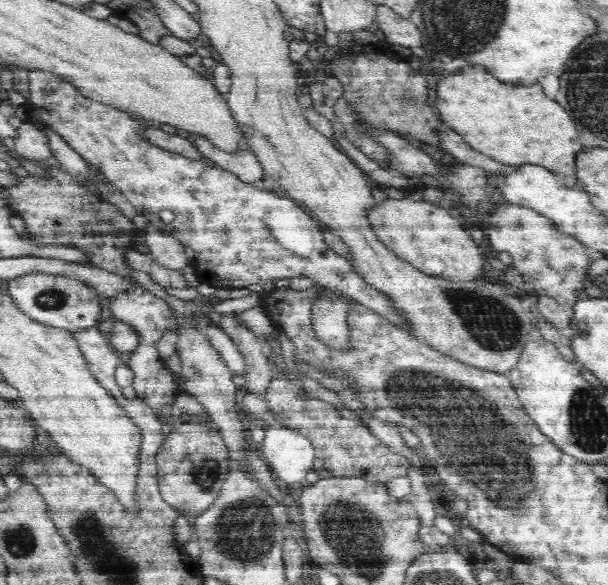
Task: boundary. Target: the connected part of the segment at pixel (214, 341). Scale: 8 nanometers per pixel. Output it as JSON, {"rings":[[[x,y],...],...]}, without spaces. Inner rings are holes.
{"rings":[[[216,322],[206,330],[205,334],[207,334],[207,339],[211,345],[220,353],[233,375],[244,376],[245,372],[248,372],[248,363],[246,363],[242,352],[239,351],[238,345],[232,340],[231,336],[219,328]]]}

